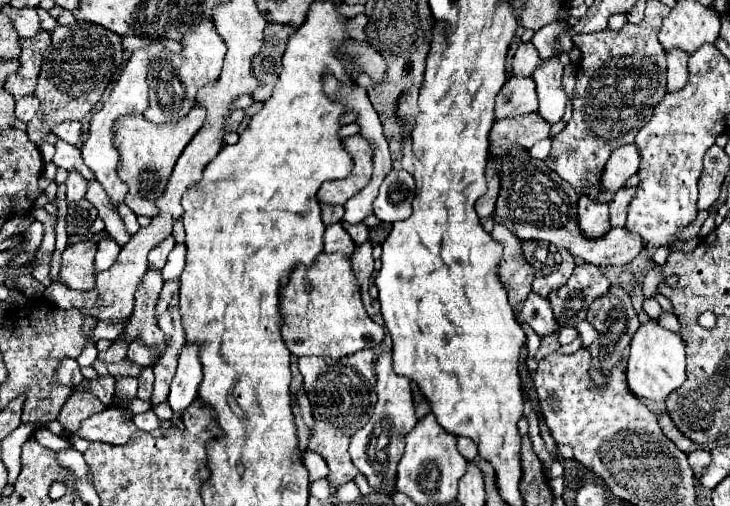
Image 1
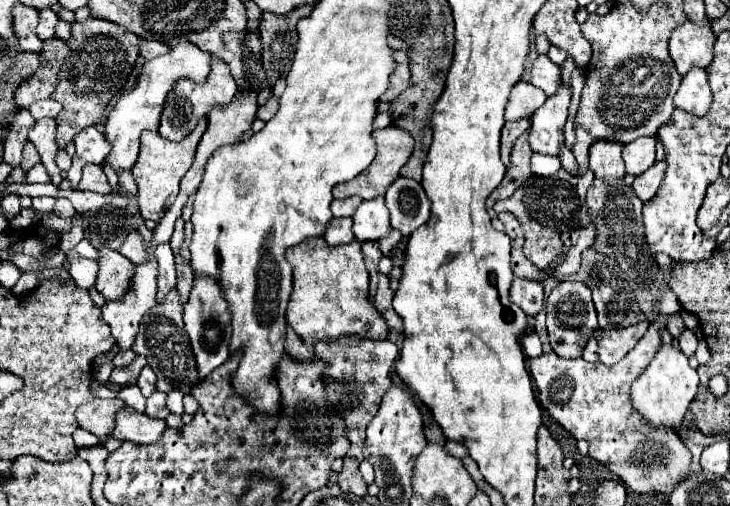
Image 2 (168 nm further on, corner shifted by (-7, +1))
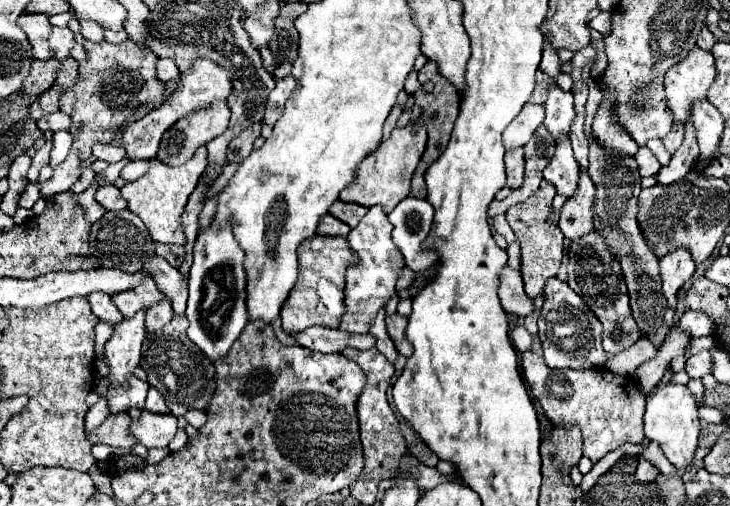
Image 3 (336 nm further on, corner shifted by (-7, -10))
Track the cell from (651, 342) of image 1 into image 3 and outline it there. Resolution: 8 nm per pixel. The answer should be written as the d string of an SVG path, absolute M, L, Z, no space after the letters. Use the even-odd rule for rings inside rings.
M662 384L646 402L644 414L644 436L652 442L658 442L664 456L676 468L688 468L694 460L694 452L698 448L698 434L700 434L700 420L698 420L698 406L694 402L692 392L688 386L680 384Z

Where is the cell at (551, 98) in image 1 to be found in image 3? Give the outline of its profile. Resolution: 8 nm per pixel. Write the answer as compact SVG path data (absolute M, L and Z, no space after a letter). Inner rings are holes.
M560 140L556 142L556 154L548 162L548 166L542 172L544 180L554 184L556 192L564 198L572 198L574 192L578 190L578 180L580 180L580 168L578 162L572 154L570 140Z

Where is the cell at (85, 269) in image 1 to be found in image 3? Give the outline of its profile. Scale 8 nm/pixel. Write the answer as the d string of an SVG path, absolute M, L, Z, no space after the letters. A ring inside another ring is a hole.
M144 280L138 288L112 296L112 302L118 306L124 318L132 318L136 312L148 310L162 300L164 300L164 294L158 290L154 280Z

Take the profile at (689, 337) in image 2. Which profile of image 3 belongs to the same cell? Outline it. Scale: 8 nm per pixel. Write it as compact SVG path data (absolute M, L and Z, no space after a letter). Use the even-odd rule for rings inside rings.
M702 350L686 360L686 372L690 378L702 378L704 374L712 372L712 354L708 350Z

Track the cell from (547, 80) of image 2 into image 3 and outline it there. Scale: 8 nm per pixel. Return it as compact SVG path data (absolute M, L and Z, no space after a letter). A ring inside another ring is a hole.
M550 86L546 98L546 118L544 124L558 140L560 136L570 136L570 126L576 116L572 92L564 92L558 86Z

